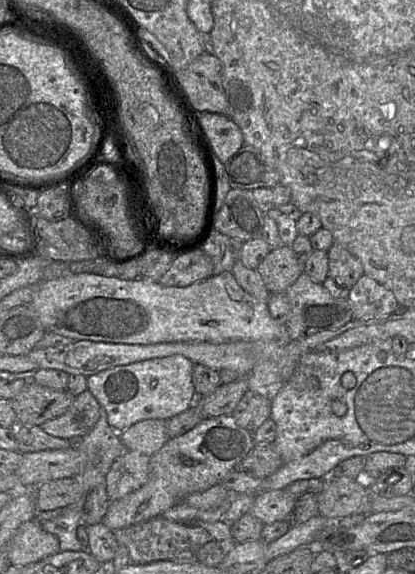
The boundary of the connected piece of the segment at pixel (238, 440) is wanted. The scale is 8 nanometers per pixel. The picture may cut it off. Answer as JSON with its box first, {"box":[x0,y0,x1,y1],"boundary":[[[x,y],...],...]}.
{"box":[101,415,256,530],"boundary":[[[232,415],[204,418],[187,433],[171,438],[160,450],[150,456],[149,477],[147,482],[129,495],[109,503],[101,523],[111,530],[126,528],[131,525],[162,515],[167,509],[180,504],[186,496],[205,491],[217,484],[253,450],[256,446],[254,433],[240,427]]]}

